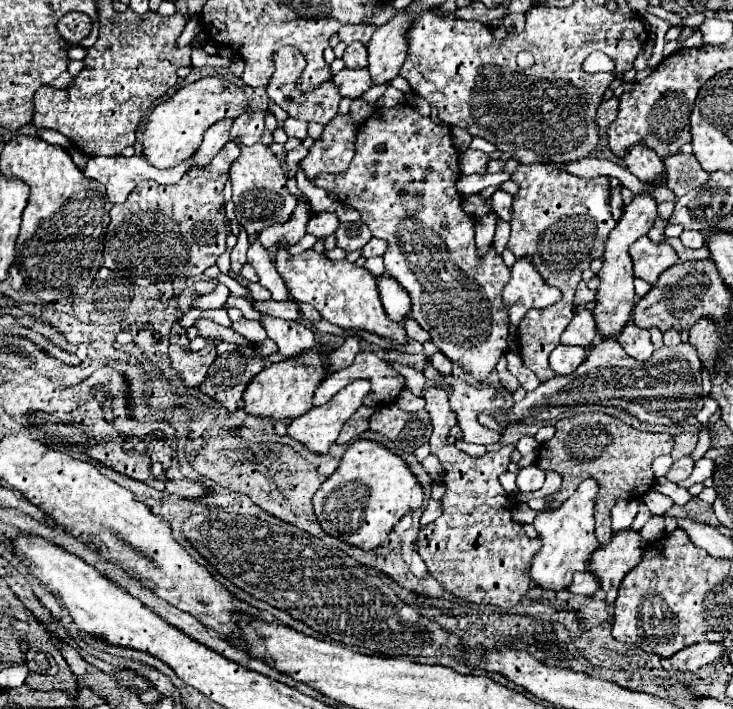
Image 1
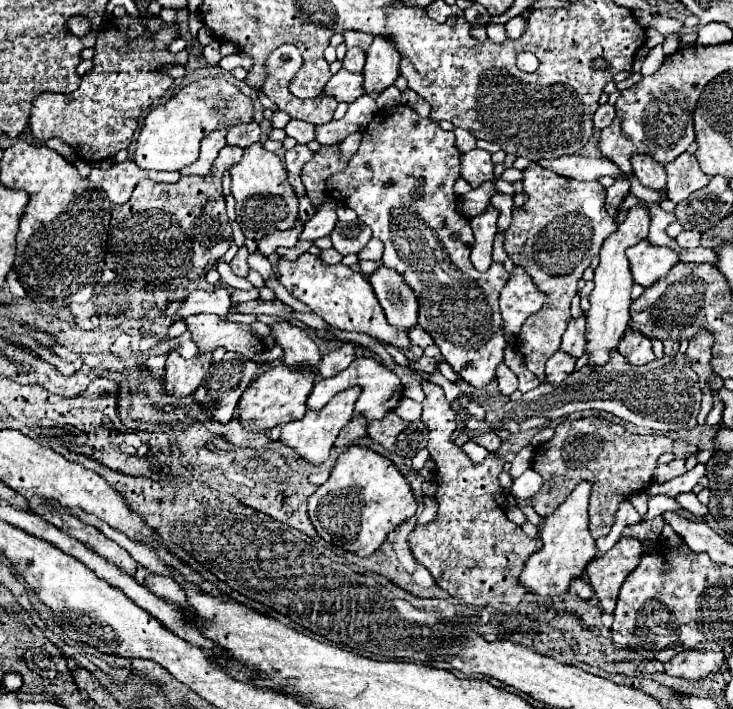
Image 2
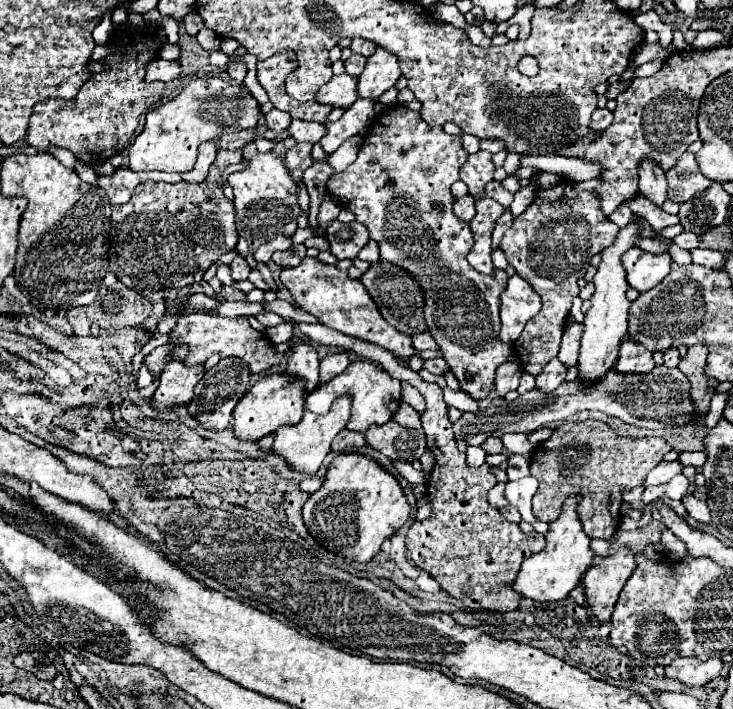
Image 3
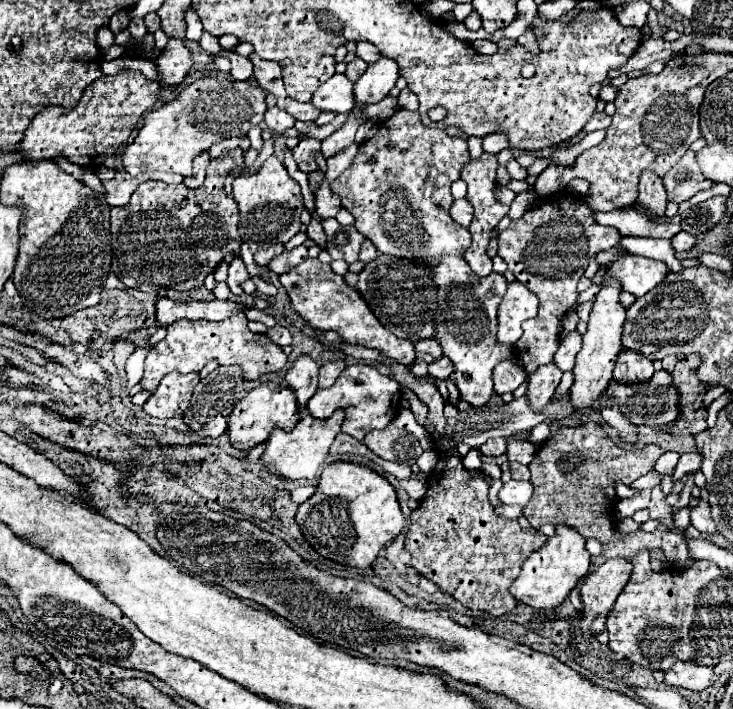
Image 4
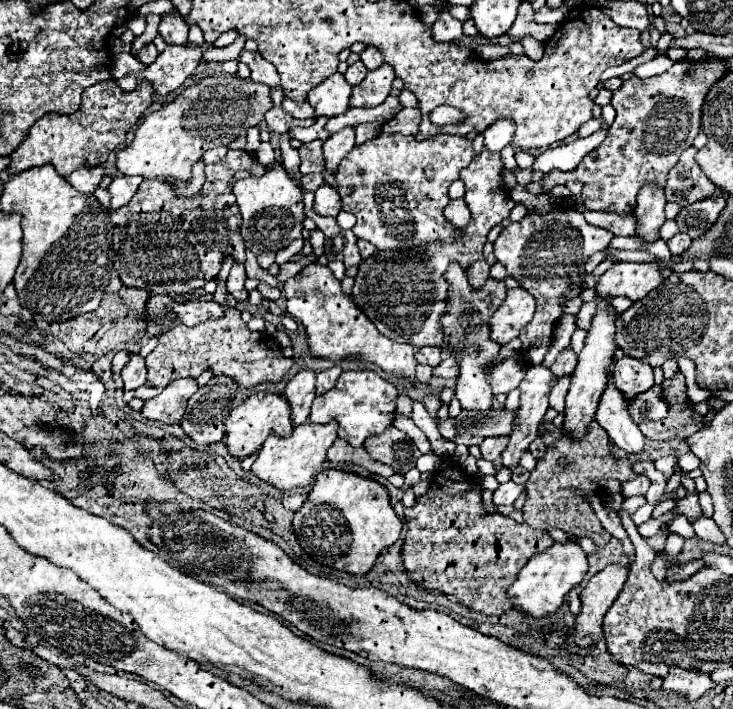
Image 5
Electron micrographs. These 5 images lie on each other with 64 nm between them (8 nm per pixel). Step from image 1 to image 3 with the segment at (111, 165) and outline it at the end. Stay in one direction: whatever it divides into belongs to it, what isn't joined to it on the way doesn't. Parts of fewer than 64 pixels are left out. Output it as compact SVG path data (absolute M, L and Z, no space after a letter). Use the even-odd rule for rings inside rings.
M116 168L112 176L98 176L98 186L106 190L110 204L124 204L130 200L134 188L144 180L162 180L174 184L180 180L180 174L164 174L164 172L134 172L130 168Z

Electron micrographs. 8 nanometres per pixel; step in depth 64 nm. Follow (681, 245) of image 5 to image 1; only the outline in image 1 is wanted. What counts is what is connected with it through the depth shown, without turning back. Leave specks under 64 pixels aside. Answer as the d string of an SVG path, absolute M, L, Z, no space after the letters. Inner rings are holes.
M684 230L680 240L686 248L702 248L704 246L704 236L700 232L694 232L694 230Z

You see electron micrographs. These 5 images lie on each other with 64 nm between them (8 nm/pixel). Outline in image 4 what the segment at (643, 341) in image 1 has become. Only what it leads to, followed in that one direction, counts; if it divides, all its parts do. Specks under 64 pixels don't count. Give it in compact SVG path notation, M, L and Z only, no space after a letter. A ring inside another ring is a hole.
M624 348L614 368L614 380L620 382L644 382L654 374L652 360L642 352Z

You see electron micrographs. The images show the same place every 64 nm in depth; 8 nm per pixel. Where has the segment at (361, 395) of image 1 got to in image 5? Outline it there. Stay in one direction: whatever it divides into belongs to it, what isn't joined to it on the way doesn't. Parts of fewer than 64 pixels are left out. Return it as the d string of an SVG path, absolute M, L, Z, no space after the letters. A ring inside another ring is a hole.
M330 420L328 424L312 424L312 422L304 422L300 426L294 426L294 432L284 438L278 434L272 434L266 438L266 442L262 444L256 462L252 464L252 472L280 488L280 490L292 490L296 486L308 486L314 482L314 476L322 470L322 464L326 460L326 452L332 446L332 442L336 440L336 430L338 430L338 422Z

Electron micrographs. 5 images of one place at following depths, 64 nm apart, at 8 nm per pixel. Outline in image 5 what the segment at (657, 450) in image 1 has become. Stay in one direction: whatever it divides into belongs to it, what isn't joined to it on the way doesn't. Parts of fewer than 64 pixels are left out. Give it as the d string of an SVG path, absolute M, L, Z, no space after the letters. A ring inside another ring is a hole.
M598 422L588 424L586 434L582 438L572 438L562 432L562 436L546 448L544 458L540 458L530 472L530 478L526 482L528 498L522 508L524 522L532 528L560 528L572 536L588 536L598 546L608 544L612 536L596 518L596 512L590 504L590 496L598 492L606 494L606 490L600 488L602 480L634 480L636 472L632 470L632 466L634 462L630 458L616 458L612 454L608 434Z

